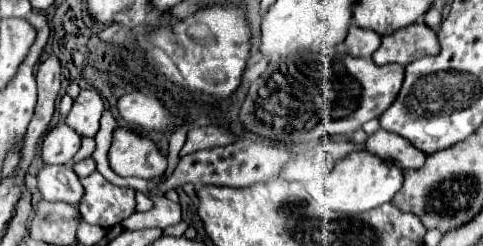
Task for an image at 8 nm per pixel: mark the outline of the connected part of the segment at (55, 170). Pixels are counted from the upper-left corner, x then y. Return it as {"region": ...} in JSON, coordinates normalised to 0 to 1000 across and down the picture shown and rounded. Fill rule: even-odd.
{"region":[[[99,671],[75,703],[79,776],[95,817],[133,817],[161,833],[170,760],[157,703],[141,671]]]}

